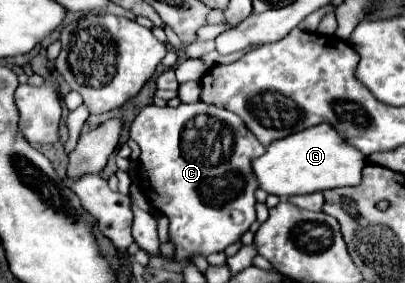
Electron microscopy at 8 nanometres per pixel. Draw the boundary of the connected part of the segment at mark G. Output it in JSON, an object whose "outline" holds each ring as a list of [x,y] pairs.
{"outline":[[[328,123],[292,133],[280,141],[272,141],[266,147],[266,153],[252,161],[252,171],[258,179],[258,187],[268,195],[276,195],[280,199],[334,187],[358,185],[362,167],[364,155],[358,149],[352,149],[352,145],[348,145]]]}

